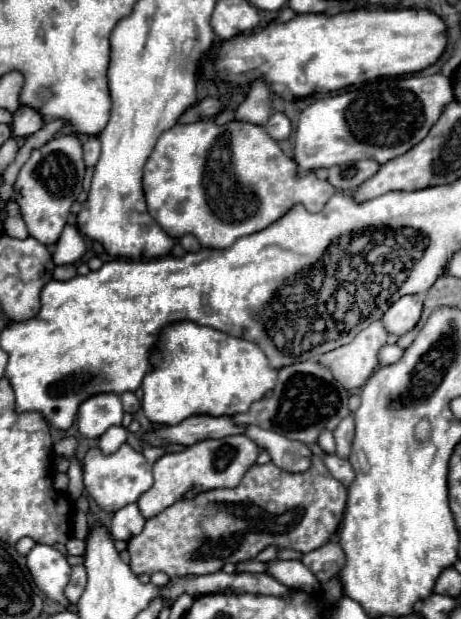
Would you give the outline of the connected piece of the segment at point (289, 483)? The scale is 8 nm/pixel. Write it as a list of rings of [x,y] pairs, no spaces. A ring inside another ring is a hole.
[[[312,456],[310,468],[298,474],[284,472],[272,462],[254,464],[236,488],[218,488],[202,492],[196,498],[182,498],[158,516],[148,518],[144,530],[128,542],[130,568],[138,576],[162,570],[174,578],[218,572],[226,562],[252,560],[266,546],[292,548],[306,554],[326,544],[328,536],[338,530],[346,496],[346,488],[332,478],[320,456]],[[210,502],[222,502],[234,510],[230,528],[218,540],[206,538],[200,528],[202,510]]]

